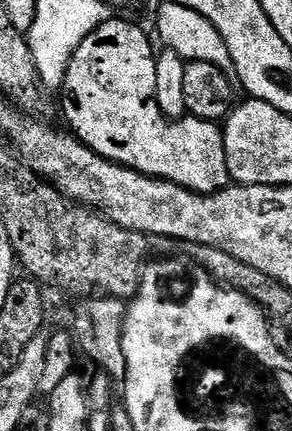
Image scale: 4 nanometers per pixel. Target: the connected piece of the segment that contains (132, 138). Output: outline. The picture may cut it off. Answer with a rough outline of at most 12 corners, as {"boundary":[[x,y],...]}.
{"boundary":[[113,18],[66,70],[71,131],[204,196],[230,184],[223,131],[173,122],[157,53]]}

